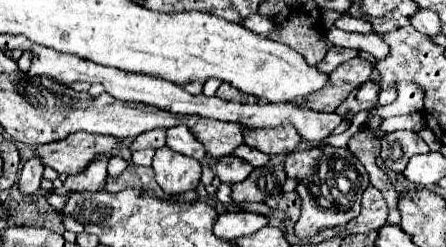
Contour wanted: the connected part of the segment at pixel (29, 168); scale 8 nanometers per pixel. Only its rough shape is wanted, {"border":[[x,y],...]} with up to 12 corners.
{"border":[[33,155],[21,171],[19,189],[33,193],[43,177],[43,163]]}

